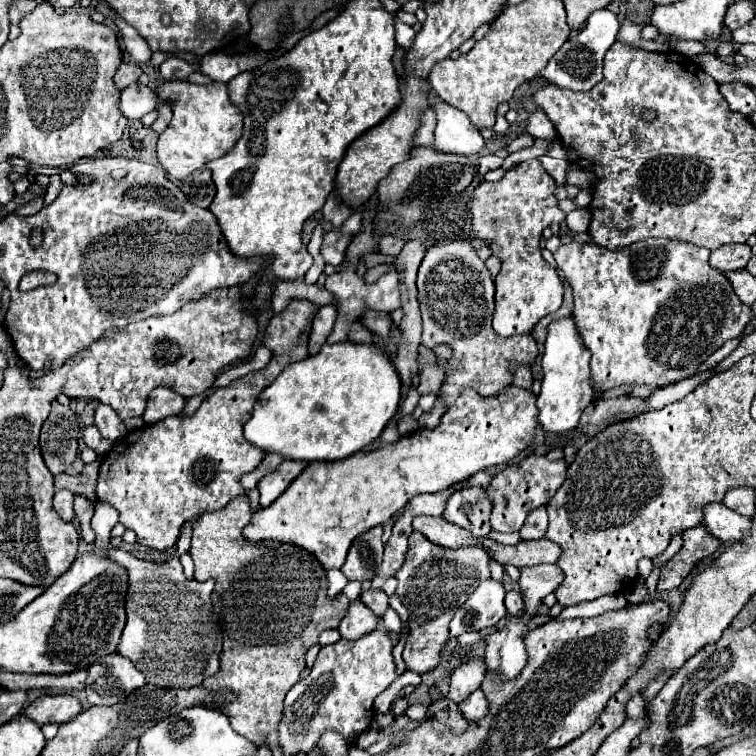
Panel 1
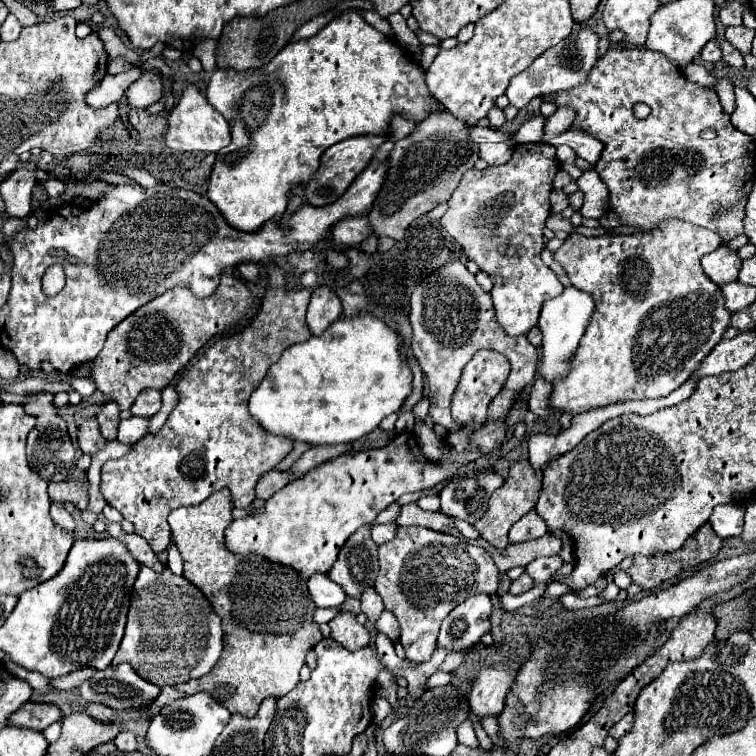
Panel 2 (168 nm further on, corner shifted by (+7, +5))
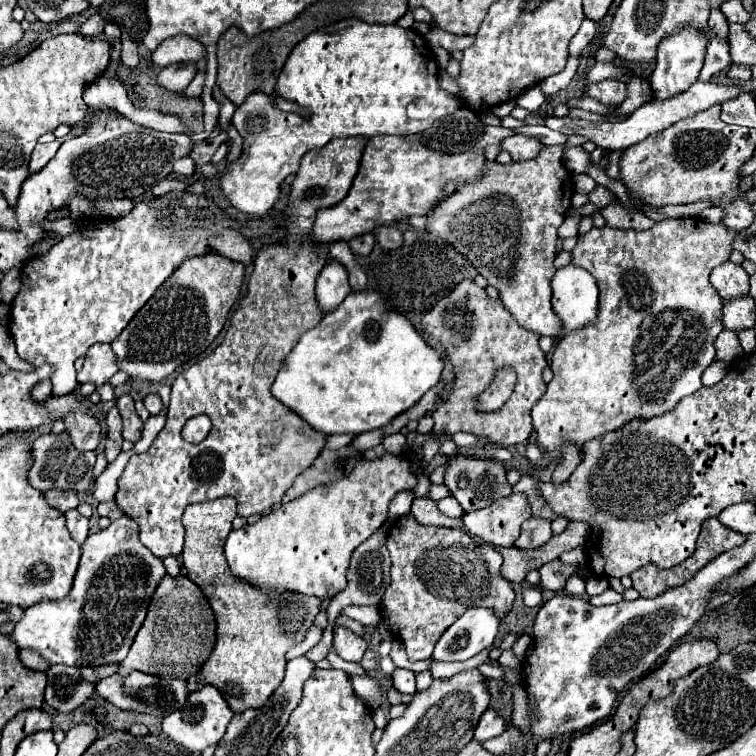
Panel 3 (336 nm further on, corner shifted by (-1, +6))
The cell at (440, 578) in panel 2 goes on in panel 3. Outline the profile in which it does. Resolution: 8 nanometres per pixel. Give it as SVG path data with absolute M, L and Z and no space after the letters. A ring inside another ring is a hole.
M400 516L388 532L386 546L392 558L392 572L390 572L392 582L388 584L382 596L380 612L384 620L388 620L392 636L402 640L402 644L406 646L410 662L430 658L434 652L436 640L440 638L440 632L452 626L454 620L460 614L464 614L468 608L488 606L488 608L494 608L500 618L512 608L514 590L512 590L512 584L500 572L502 554L494 546L486 546L484 542L478 542L464 530L422 526L412 516Z

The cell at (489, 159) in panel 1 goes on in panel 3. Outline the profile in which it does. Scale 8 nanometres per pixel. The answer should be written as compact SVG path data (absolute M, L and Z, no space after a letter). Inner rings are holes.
M510 136L508 140L504 140L502 150L506 150L512 160L532 160L538 156L542 144L536 138L526 138L526 136Z

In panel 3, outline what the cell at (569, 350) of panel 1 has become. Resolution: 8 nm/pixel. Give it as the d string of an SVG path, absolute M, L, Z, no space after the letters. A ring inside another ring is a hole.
M568 264L552 278L552 308L562 322L556 340L592 324L598 316L596 280L578 266Z

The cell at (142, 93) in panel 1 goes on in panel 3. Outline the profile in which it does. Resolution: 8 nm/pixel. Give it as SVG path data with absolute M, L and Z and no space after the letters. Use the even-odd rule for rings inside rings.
M182 62L182 64L172 64L160 70L156 76L156 82L168 90L168 92L182 92L192 78L196 76L196 64L194 62Z

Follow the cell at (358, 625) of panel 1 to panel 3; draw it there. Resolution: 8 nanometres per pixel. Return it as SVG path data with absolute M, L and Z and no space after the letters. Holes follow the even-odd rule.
M344 626L334 628L334 648L336 648L338 656L342 656L344 660L360 662L360 658L368 650L368 646L370 646L368 640L364 640L358 634L354 634L352 630L348 630Z

